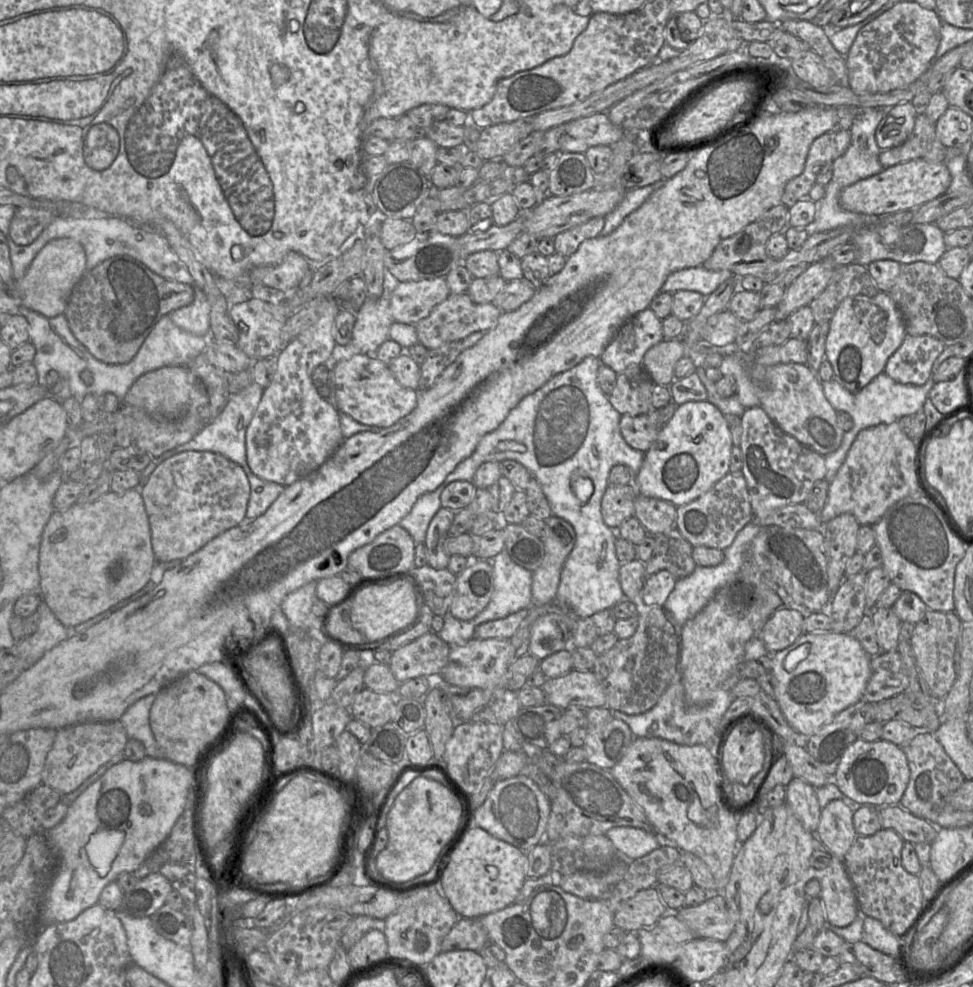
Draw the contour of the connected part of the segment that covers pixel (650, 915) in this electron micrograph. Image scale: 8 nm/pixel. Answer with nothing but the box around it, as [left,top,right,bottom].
[614,886,667,932]

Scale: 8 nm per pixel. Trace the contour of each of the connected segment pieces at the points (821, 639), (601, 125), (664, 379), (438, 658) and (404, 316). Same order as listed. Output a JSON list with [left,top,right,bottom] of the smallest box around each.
[[771,632,871,736],[560,112,624,153],[642,338,686,386],[389,631,451,683],[390,278,451,325]]

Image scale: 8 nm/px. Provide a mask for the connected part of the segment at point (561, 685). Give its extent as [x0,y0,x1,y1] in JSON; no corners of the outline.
[542,669,606,710]

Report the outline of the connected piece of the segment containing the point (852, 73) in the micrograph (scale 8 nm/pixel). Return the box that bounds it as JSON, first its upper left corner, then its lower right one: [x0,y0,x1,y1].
[848,2,941,94]

